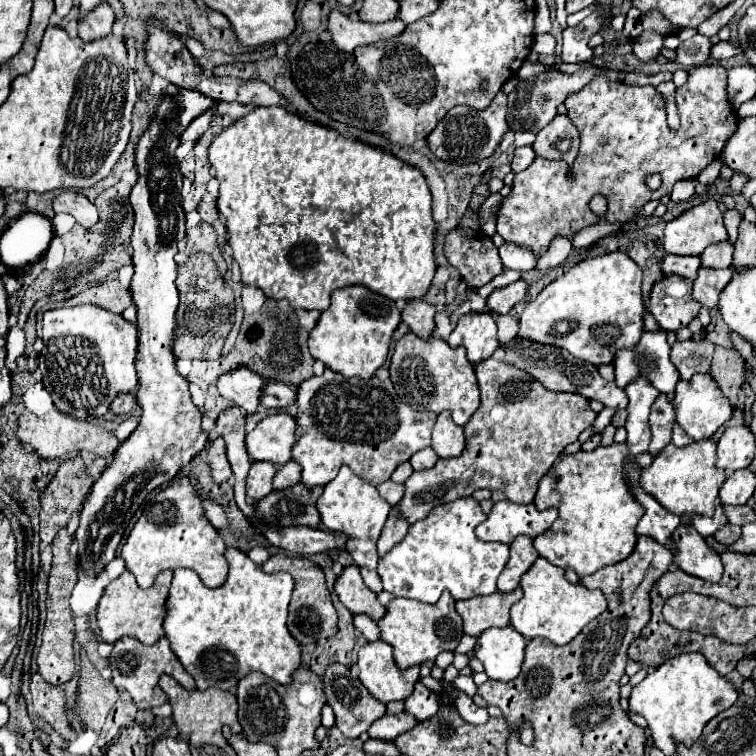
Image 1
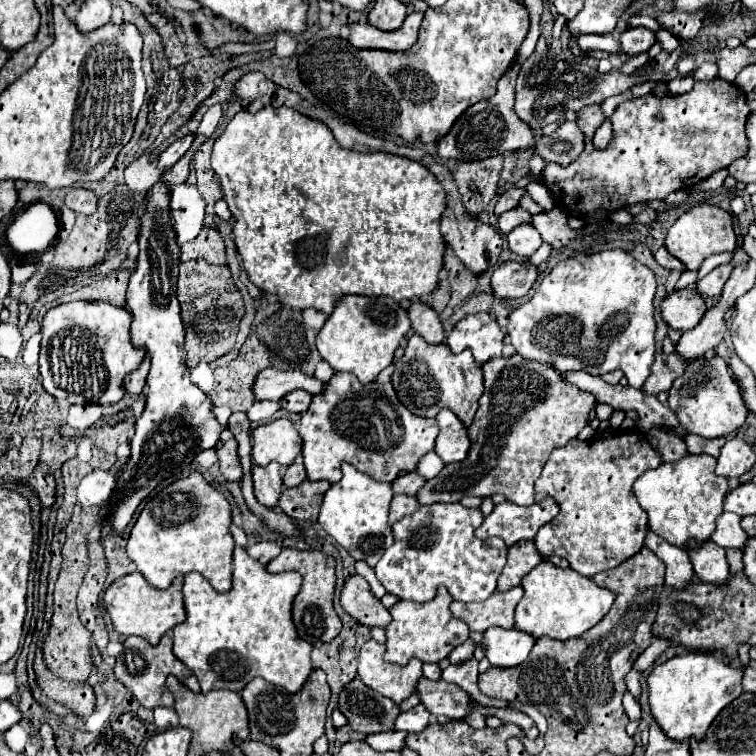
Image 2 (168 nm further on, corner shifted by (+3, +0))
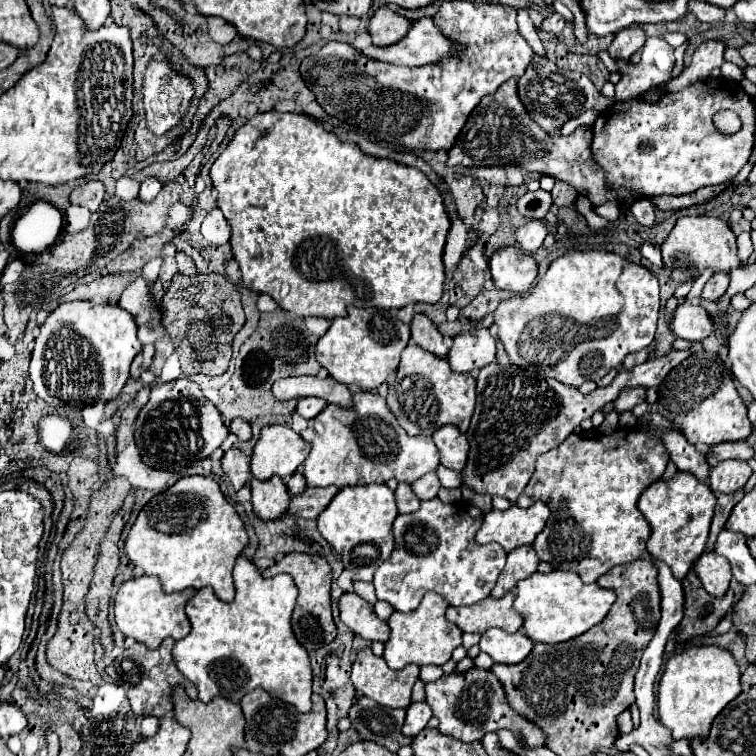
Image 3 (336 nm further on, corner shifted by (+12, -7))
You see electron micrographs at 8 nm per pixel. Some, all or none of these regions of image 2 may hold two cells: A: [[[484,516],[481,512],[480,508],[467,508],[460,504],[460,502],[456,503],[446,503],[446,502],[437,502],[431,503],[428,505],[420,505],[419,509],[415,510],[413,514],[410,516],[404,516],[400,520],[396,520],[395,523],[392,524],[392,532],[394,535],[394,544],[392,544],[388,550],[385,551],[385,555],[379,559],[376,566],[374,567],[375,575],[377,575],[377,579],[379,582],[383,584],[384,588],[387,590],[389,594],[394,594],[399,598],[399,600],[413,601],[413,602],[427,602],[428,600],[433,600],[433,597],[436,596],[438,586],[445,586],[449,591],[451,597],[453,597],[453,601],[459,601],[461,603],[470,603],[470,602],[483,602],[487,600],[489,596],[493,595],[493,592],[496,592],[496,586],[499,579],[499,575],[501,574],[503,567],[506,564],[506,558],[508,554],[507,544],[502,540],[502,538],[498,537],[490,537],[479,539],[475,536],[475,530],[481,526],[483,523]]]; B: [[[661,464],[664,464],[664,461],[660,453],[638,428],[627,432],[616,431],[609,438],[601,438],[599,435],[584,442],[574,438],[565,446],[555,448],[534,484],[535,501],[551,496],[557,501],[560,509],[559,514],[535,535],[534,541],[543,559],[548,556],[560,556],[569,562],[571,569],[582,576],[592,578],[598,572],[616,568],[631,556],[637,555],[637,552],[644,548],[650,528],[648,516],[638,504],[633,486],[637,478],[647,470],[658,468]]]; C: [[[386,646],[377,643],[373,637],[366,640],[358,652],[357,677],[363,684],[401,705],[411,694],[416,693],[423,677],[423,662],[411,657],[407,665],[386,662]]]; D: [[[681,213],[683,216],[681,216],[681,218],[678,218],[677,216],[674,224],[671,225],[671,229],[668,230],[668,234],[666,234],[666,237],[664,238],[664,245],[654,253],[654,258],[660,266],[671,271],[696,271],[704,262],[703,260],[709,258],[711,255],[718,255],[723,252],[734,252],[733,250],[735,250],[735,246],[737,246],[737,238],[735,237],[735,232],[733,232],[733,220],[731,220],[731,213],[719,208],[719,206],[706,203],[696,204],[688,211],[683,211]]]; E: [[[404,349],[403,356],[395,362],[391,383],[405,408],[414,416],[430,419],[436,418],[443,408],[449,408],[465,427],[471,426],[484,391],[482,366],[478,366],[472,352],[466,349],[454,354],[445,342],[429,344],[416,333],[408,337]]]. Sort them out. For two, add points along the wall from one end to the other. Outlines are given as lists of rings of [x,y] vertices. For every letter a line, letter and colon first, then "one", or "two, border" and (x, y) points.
A: one
B: one
C: one
D: two, border (663, 245), (675, 256), (686, 269)
E: one

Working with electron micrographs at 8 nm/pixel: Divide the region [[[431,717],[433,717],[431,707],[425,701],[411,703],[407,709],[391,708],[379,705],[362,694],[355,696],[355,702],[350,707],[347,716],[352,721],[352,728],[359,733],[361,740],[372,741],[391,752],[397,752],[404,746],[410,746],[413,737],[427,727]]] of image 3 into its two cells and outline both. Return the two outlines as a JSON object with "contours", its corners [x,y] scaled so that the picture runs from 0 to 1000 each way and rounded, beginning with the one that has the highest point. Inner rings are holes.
{"contours":[[[[479,918],[470,921],[459,950],[478,979],[492,980],[517,995],[542,987],[546,976],[530,970],[538,938],[501,933]]],[[[562,927],[544,930],[538,935],[538,944],[530,962],[530,970],[546,976],[565,962],[573,948],[570,935]]]]}

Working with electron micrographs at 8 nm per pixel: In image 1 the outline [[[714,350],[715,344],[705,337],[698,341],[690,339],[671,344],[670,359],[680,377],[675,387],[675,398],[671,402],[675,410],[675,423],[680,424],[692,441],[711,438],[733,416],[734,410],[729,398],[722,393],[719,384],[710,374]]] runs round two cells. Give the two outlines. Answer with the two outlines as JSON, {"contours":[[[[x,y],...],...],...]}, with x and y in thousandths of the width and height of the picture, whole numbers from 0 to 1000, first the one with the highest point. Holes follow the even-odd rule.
{"contours":[[[[933,446],[923,451],[913,448],[888,455],[888,479],[894,484],[901,503],[913,503],[921,493],[939,493],[946,455]]],[[[921,493],[913,503],[898,501],[894,507],[893,526],[888,532],[893,542],[893,560],[899,561],[915,583],[940,579],[942,574],[970,550],[970,537],[950,509],[939,493]]]]}

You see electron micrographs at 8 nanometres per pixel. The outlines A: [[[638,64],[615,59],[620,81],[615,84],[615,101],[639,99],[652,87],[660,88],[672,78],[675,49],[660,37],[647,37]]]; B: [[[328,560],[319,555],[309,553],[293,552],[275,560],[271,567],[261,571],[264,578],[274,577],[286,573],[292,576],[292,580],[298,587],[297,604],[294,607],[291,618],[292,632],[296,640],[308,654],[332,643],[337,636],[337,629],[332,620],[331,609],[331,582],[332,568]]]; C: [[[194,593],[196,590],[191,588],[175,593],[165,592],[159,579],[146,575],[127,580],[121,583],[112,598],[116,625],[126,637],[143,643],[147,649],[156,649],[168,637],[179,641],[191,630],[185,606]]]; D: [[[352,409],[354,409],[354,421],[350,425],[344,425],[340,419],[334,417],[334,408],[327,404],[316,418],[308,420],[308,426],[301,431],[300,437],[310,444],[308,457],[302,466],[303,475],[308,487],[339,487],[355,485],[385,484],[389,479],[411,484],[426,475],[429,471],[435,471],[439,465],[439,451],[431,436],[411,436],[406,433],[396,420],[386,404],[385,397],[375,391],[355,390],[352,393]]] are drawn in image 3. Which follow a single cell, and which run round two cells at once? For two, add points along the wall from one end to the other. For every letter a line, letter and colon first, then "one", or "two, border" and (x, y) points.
A: one
B: one
C: one
D: one

